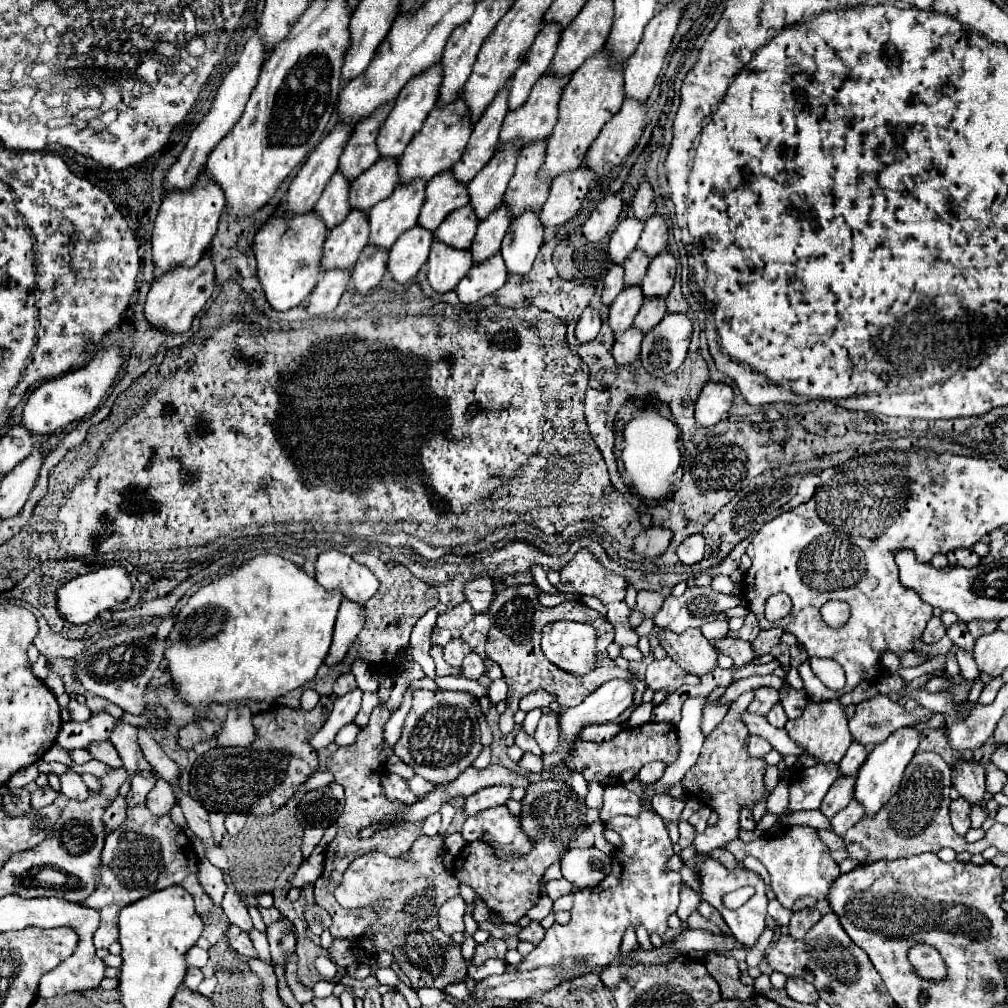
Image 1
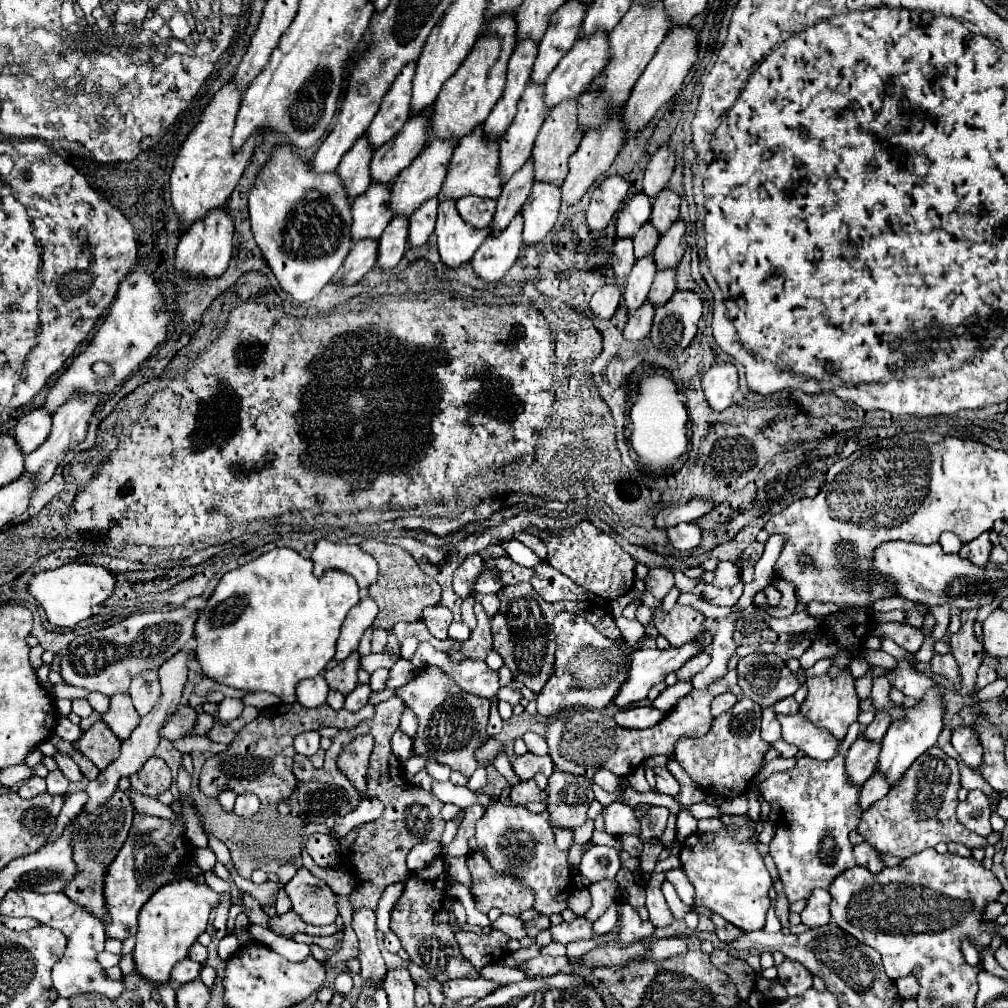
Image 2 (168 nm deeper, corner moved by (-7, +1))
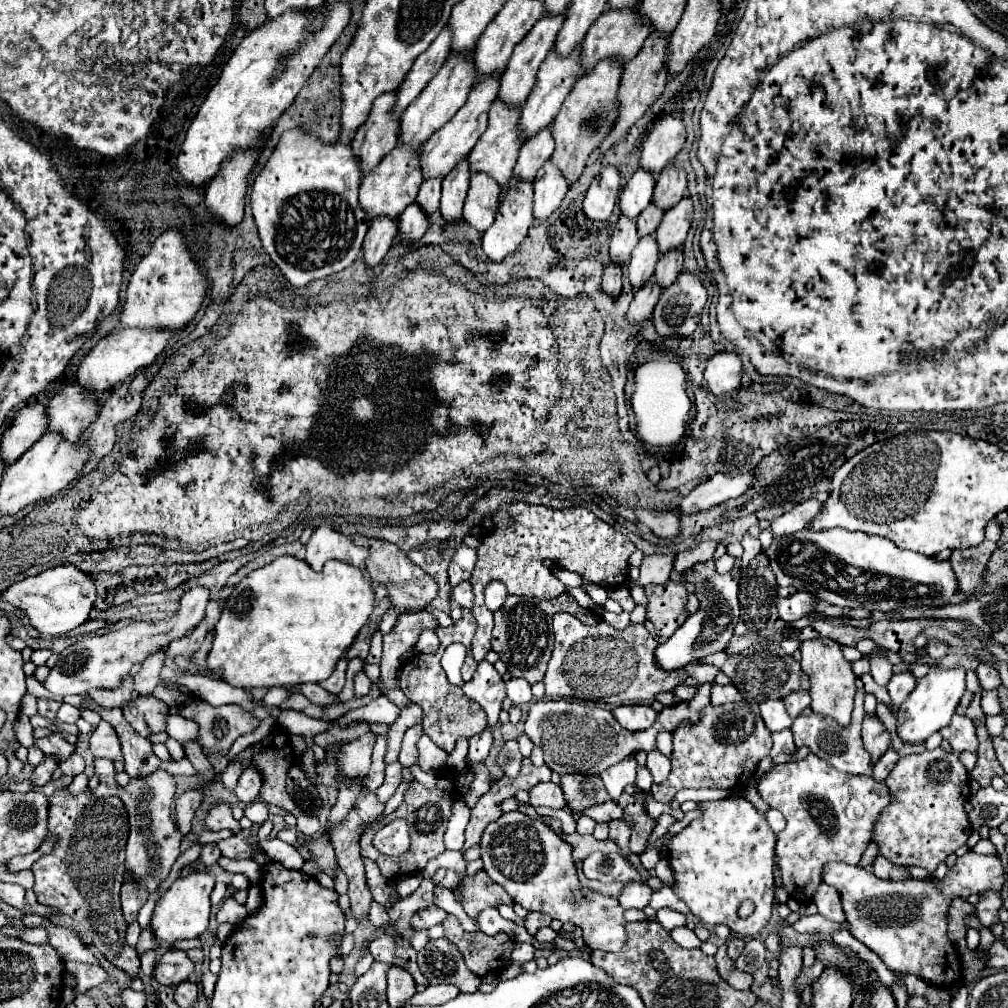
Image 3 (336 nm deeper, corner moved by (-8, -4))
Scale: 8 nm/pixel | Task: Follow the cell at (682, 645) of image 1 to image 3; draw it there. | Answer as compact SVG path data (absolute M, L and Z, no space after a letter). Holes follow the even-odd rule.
M668 581L668 585L648 585L646 597L648 597L646 619L654 623L658 635L670 639L674 631L690 615L686 611L686 601L688 601L686 587L674 581Z

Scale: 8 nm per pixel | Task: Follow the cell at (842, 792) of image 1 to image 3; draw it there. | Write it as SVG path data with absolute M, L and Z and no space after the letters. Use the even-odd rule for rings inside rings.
M864 717L862 723L862 741L864 741L864 749L870 753L872 763L876 763L884 751L888 751L890 747L890 733L886 731L886 727L878 721L878 717Z

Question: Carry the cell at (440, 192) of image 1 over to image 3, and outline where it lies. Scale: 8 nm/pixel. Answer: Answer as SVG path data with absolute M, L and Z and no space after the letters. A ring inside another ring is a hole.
M496 99L488 113L488 129L480 135L478 143L468 155L470 175L488 173L500 185L500 189L506 189L510 185L512 169L516 165L516 157L520 151L520 141L516 141L516 113L520 113L520 109L508 109L508 105Z

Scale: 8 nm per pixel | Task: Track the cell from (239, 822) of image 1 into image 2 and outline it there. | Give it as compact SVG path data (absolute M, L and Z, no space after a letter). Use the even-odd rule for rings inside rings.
M243 794L243 796L237 796L235 800L235 814L239 816L253 816L257 810L259 810L261 802L255 794Z

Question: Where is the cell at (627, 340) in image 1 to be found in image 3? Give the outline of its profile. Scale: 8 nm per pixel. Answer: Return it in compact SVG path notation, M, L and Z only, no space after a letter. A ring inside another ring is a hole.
M648 281L648 285L638 289L634 295L634 301L626 313L626 321L630 325L642 325L644 321L648 321L660 299L660 293L662 293L662 289L654 281Z

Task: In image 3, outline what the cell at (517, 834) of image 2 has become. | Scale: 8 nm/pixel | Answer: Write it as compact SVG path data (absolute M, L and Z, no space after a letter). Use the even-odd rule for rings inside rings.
M518 811L504 813L484 829L480 849L484 871L524 909L540 911L562 923L570 921L582 927L584 941L590 949L618 951L626 943L626 921L620 903L594 891L582 891L572 861L572 845L562 841L542 821L530 819Z

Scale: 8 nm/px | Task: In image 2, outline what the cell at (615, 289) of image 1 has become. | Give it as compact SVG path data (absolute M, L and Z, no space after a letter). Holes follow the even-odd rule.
M617 238L613 244L613 270L615 270L619 284L625 282L627 274L631 272L633 262L635 262L633 240L631 238Z

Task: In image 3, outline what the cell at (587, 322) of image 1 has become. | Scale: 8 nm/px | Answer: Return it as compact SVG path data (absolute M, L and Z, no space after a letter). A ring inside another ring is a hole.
M608 265L602 275L602 291L612 297L614 301L620 297L622 291L622 269L616 265Z

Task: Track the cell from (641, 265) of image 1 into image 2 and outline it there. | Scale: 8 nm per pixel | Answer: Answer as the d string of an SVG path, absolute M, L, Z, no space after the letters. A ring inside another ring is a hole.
M647 222L633 236L633 242L635 242L635 256L651 254L655 250L655 244L659 242L659 232L655 232L655 226L651 226L651 222Z

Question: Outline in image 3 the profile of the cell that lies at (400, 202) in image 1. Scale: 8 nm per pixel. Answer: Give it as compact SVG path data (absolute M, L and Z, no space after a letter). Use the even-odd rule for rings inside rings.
M492 81L492 85L480 85L480 89L472 89L466 103L458 109L458 113L444 125L444 129L438 129L428 143L424 143L420 153L420 167L424 179L444 179L458 163L462 163L472 147L476 145L480 133L484 133L488 125L488 105L496 99L496 89L500 87L498 81Z

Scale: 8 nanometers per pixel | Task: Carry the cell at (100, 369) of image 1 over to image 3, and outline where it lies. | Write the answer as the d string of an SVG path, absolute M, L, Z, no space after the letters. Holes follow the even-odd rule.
M176 231L162 233L154 241L152 251L136 265L130 277L118 329L140 327L146 331L180 331L196 317L204 293L206 279L190 259L182 235Z

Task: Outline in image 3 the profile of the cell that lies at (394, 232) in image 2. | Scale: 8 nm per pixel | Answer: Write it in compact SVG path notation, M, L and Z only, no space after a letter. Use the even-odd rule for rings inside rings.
M412 203L404 213L398 217L398 237L402 243L412 245L416 243L428 229L428 221L424 221L424 213L416 209L416 203Z

